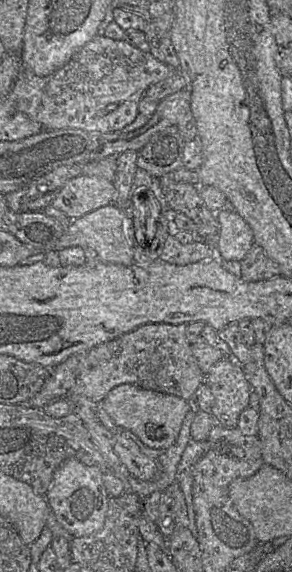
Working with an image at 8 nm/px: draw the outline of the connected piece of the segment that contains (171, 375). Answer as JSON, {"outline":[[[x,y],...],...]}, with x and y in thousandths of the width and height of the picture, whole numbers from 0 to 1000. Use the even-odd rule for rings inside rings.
{"outline":[[[507,565],[401,591],[408,612],[366,631],[312,642],[284,642],[236,680],[192,664],[182,645],[137,682],[68,708],[147,713],[199,698],[288,692],[339,705],[370,685],[411,671],[462,675],[548,687],[586,689],[640,701],[682,673],[699,670],[702,654],[682,643],[637,593],[640,566]]]}

